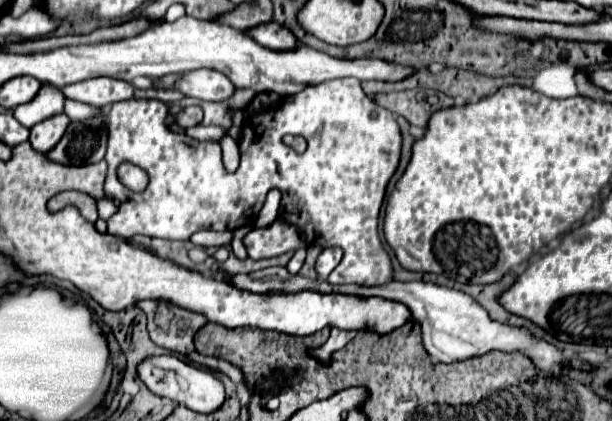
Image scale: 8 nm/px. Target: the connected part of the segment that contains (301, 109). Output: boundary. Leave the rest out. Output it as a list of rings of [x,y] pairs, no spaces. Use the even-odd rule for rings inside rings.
[[[343,77],[319,85],[309,85],[293,97],[283,97],[277,107],[269,107],[247,117],[239,137],[241,165],[235,173],[225,171],[219,143],[199,141],[185,133],[175,135],[173,131],[169,131],[165,123],[169,113],[167,109],[167,103],[161,103],[157,99],[127,99],[109,107],[91,107],[81,101],[65,99],[65,113],[71,121],[93,119],[99,115],[103,119],[107,131],[105,161],[109,165],[103,191],[105,197],[119,201],[117,213],[107,219],[107,231],[111,235],[119,235],[125,239],[131,239],[133,235],[189,239],[195,231],[201,229],[225,231],[249,227],[257,219],[265,203],[267,191],[275,187],[281,191],[281,207],[277,219],[293,223],[299,231],[303,231],[307,245],[343,249],[341,263],[337,265],[337,269],[333,269],[333,277],[327,277],[329,285],[375,287],[385,285],[393,279],[393,265],[381,245],[377,225],[387,183],[395,175],[401,161],[401,131],[395,117],[365,95],[365,91],[361,89],[361,81],[353,77]],[[283,135],[305,137],[305,153],[299,155],[291,147],[283,145]],[[121,161],[131,161],[133,165],[149,173],[149,187],[143,193],[133,193],[117,179],[117,165]]]

